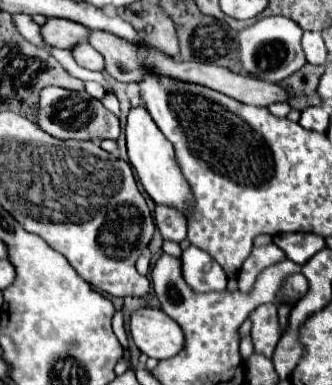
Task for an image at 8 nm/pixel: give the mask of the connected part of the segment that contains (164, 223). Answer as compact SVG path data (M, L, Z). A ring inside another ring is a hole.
M157 205L155 225L157 225L163 239L181 243L187 237L187 223L179 213L175 213L175 209L171 211L171 209L163 207L163 205Z

